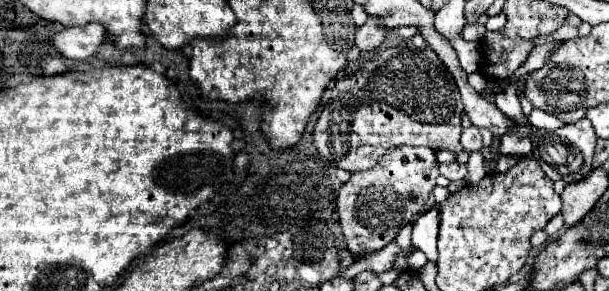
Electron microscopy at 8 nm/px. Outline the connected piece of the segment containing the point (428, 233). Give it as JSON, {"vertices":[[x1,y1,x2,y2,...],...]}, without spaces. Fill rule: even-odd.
{"vertices":[[431,208,413,222,413,246,421,250,429,260,437,260,437,228,439,210]]}

